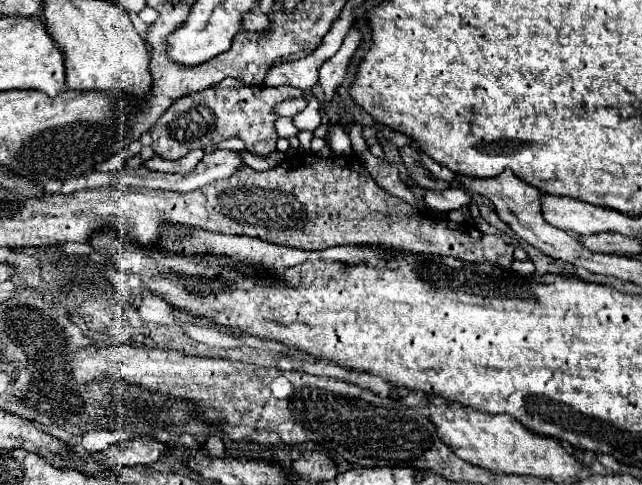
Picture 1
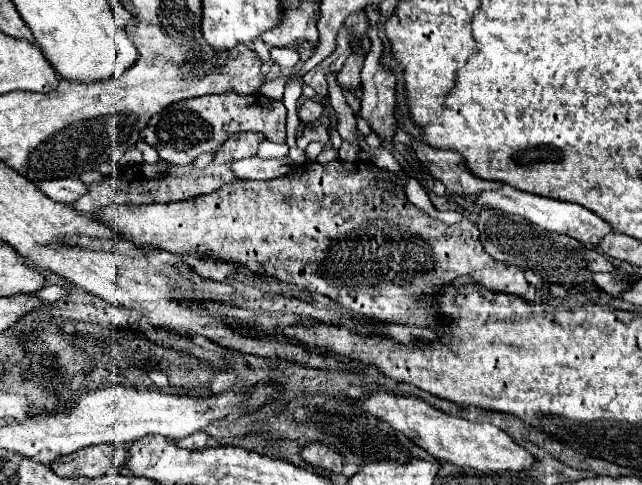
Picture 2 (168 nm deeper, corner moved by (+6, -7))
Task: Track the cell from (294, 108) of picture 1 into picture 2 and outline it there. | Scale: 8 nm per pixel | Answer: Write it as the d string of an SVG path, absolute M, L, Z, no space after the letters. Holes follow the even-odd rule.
M312 98L312 100L304 100L302 102L302 106L298 110L298 118L300 118L302 124L312 124L312 122L316 122L322 116L322 112L324 112L322 100Z

